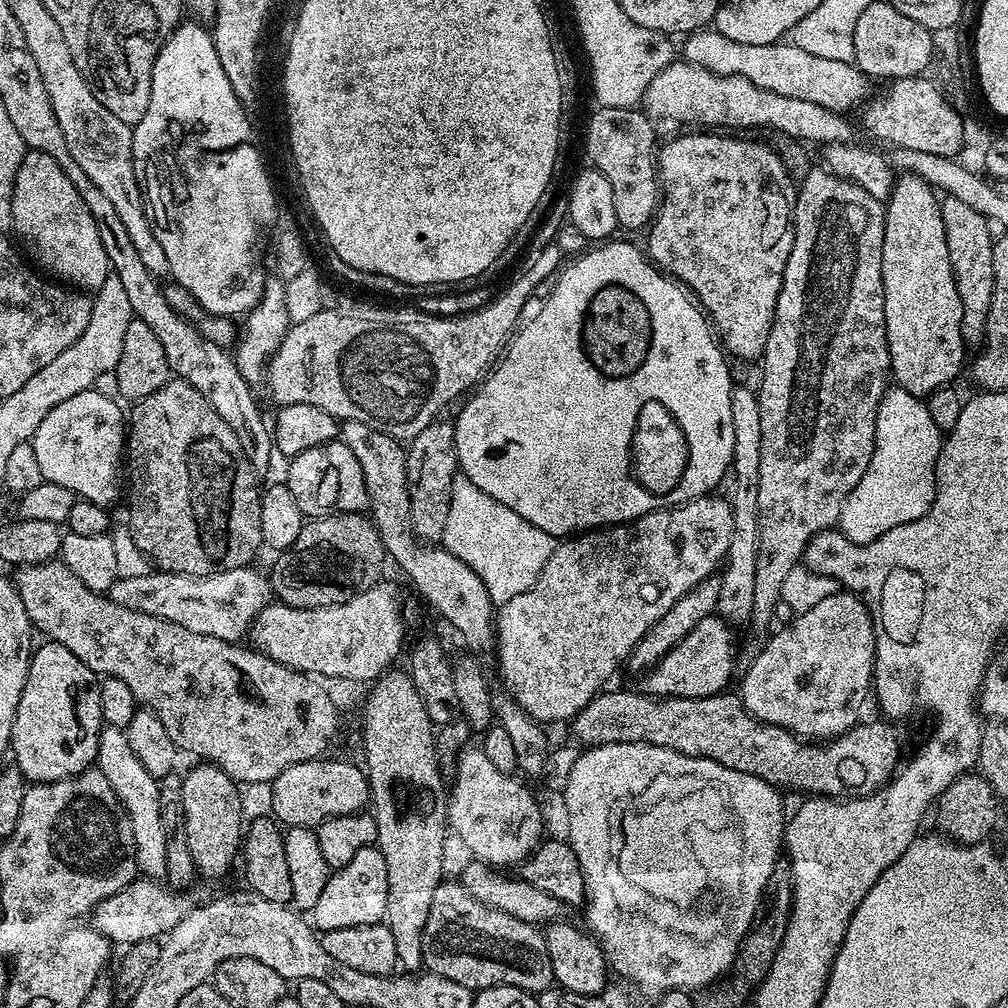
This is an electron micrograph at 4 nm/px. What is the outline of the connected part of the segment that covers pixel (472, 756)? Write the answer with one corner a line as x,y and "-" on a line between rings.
481,748
465,749
458,757
454,784
450,786
448,804
448,823
451,831
458,834
465,846
473,852
477,861
489,866
508,866
504,864
523,865
532,853
543,843
544,814
539,802
531,790
516,780
512,774
497,770
492,760

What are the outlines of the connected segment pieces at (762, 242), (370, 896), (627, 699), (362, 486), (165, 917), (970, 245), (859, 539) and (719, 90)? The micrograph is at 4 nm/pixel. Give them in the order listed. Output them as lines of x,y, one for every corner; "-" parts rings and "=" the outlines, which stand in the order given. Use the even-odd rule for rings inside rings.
700,130
697,136
676,136
665,148
663,145
659,149
662,203
647,233
646,252
657,268
690,289
699,307
710,317
719,343
735,359
756,362
763,357
770,338
786,262
794,246
798,184
792,180
771,143
739,140
736,134
707,136
704,132
707,131
=
379,847
358,850
346,866
335,869
329,875
318,903
312,907
310,923
317,933
330,930
346,930
348,926
370,926
381,923
386,917
386,858
382,858
=
604,690
596,695
571,721
572,732
581,740
579,741
581,745
646,742
650,746
669,748
678,754
713,760
722,766
730,766
730,770
738,770
742,774
754,774
780,790
793,788
796,792
804,792
800,794
833,798
855,798
874,794
879,788
887,786
902,764
900,732
896,729
899,727
883,719
872,720
869,724
857,723
855,728
842,733
841,736
833,736
827,742
809,742
792,732
787,732
785,728
756,720
745,710
739,695
736,694
732,696
721,694
706,698
678,698
677,696
657,698
647,694
639,696
636,692
608,691
=
342,442
314,446
302,454
291,457
286,483
294,502
305,517
333,516
335,512
363,513
368,508
366,482
362,478
362,466
354,458
354,450
=
138,878
95,905
90,913
90,927
118,946
163,937
193,909
194,900
188,894
152,878
=
945,195
940,200
942,222
946,226
946,250
950,250
950,266
954,270
954,282
958,286
958,298
962,302
962,334
965,345
979,346
984,342
986,318
990,310
990,300
994,298
994,228
990,221
978,210
966,206
959,198
=
899,386
889,387
876,411
874,454
870,458
870,466
866,466
862,482
850,490
842,506
839,531
855,544
873,544
879,536
886,534
886,530
914,522
926,515
936,497
936,463
941,447
942,433
938,426
934,426
934,418
930,418
927,403
917,393
907,392
=
683,58
673,60
666,66
666,70
656,75
654,82
650,82
642,108
657,121
697,120
700,126
717,124
720,130
777,128
777,133
792,136
812,146
850,144
854,140
852,124
847,120
847,115
831,112
826,110
826,106
818,106
802,98
786,98
786,94
762,90
762,86
754,86
754,82
741,76
719,76
709,68
689,64

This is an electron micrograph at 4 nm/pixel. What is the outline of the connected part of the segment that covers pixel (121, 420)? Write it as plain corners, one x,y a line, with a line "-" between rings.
89,390
58,402
30,443
42,469
45,481
66,486
76,497
95,504
112,506
122,496
122,457
126,452
126,416
120,413
117,401
110,396

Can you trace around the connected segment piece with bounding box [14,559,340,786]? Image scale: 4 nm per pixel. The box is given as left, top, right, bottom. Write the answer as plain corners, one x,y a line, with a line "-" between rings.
59,559
48,560
45,564
29,564
21,567
17,572
20,573
14,576
16,589
22,598
22,606
26,606
26,614
30,618
33,629
39,635
41,632
44,638
47,638
51,643
66,646
66,650
70,650
70,654
74,654
74,658
78,658
83,664
90,666
90,670
95,672
97,677
122,678
122,682
126,682
126,686
130,686
130,691
134,693
137,705
152,712
160,719
162,726
166,726
166,734
170,734
170,742
174,742
177,750
181,753
189,752
192,756
200,756
196,758
209,764
216,764
236,784
240,786
245,786
245,784
271,785
272,781
278,778
278,774
282,774
282,770
286,770
298,762
321,759
327,753
324,751
335,742
336,735
340,732
340,712
336,709
331,694
320,685
323,683
319,679
303,672
295,672
294,669
278,663
277,660
270,659
264,653
257,652
251,647
240,648
242,646
239,643
208,637
206,634
196,634
191,630
186,630
183,626
175,625
174,622
151,617
150,614
138,613
127,609
126,606
118,605
107,595
82,586
82,582
74,574
74,570
67,568

